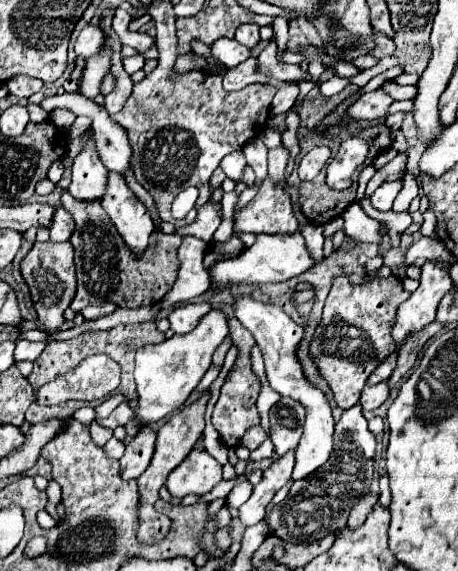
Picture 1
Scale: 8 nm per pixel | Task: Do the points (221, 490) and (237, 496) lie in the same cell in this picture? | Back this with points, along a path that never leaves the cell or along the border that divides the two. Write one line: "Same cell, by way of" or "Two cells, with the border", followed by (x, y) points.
Two cells, with the border (226, 500), (227, 496), (236, 485), (248, 481)

